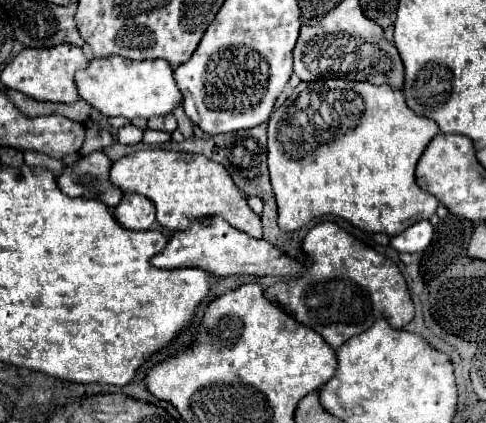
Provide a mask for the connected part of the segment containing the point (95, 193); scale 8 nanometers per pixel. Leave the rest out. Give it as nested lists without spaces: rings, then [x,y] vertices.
[[[89,153],[83,155],[71,167],[67,165],[61,175],[57,177],[57,185],[65,195],[71,197],[85,197],[85,199],[99,199],[107,207],[117,207],[123,193],[117,191],[111,181],[107,181],[109,171],[109,157],[105,153]]]

